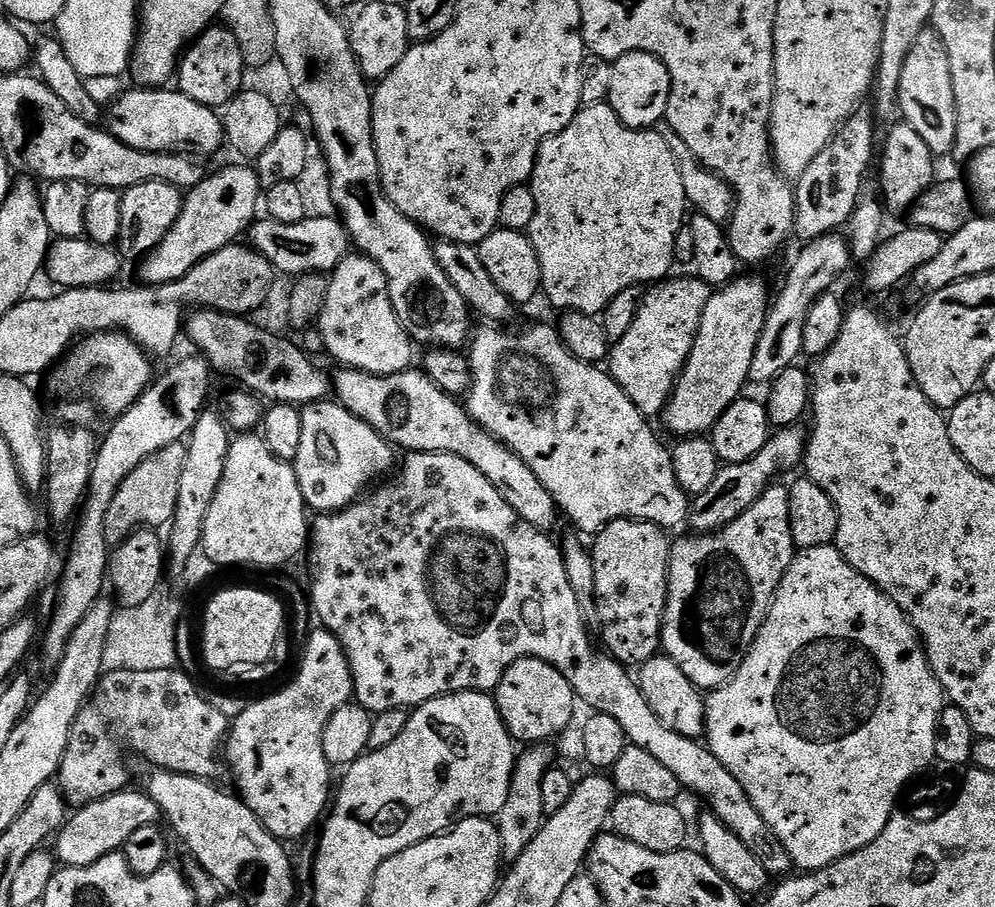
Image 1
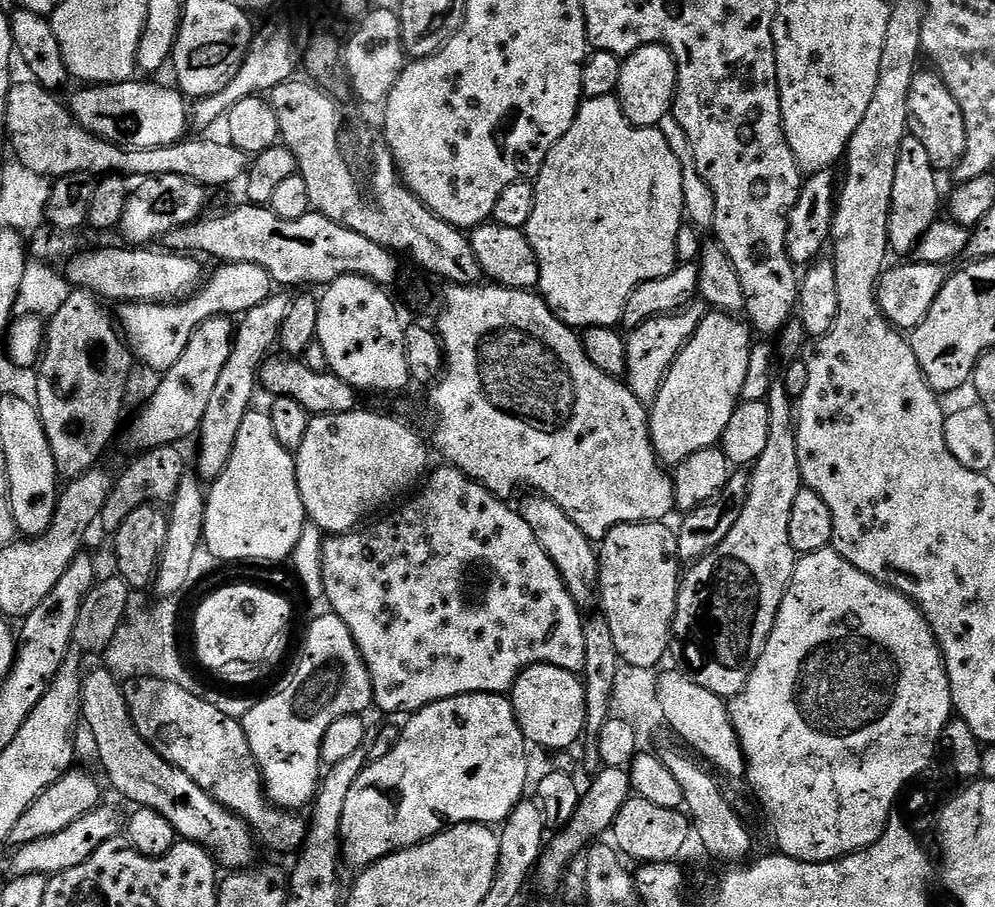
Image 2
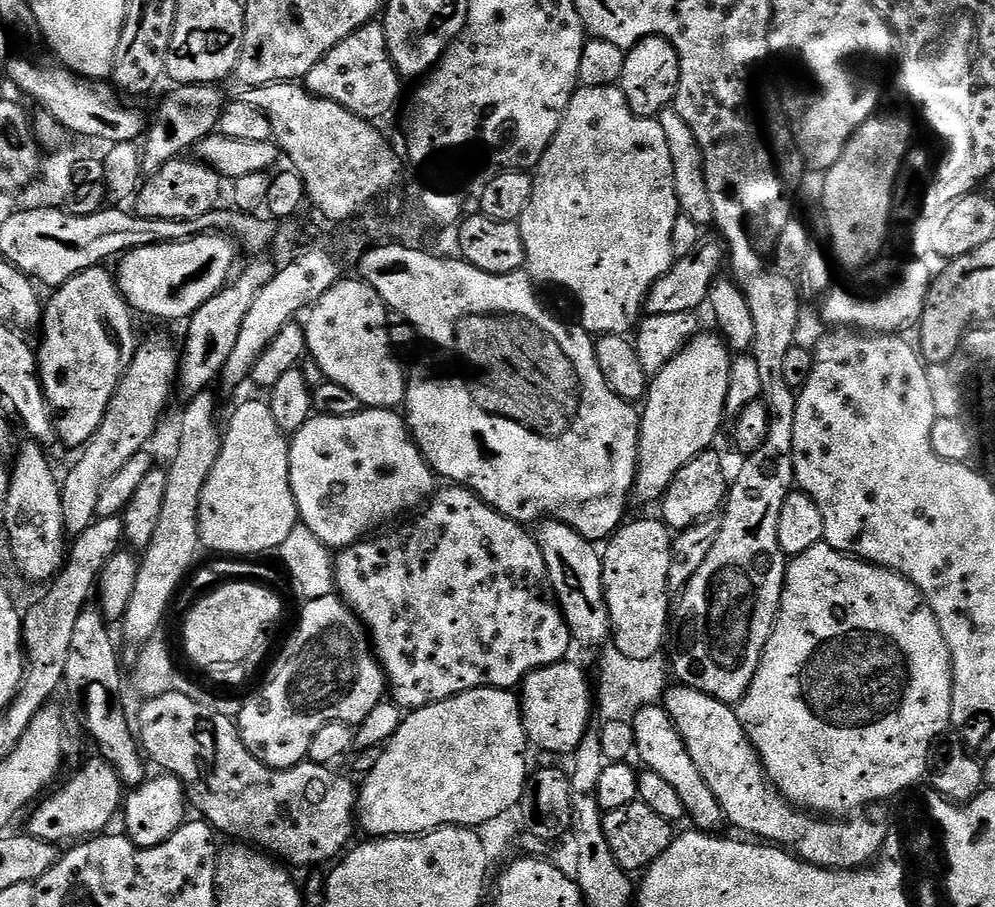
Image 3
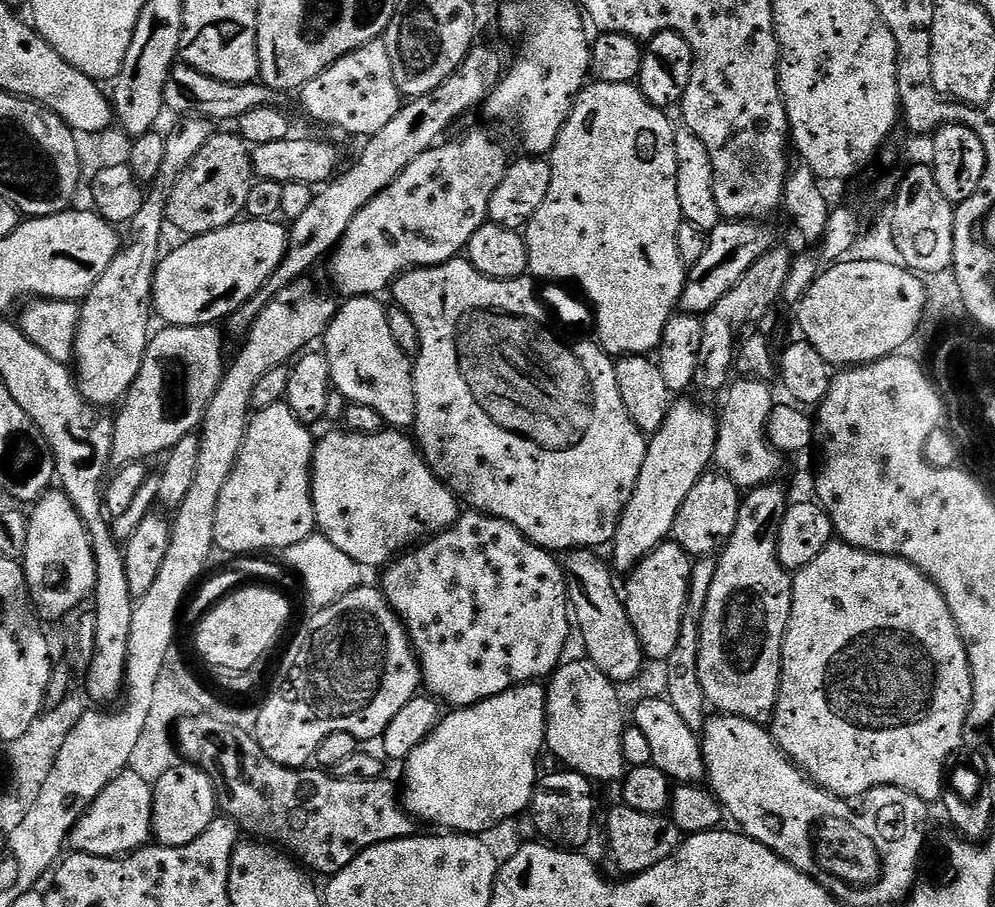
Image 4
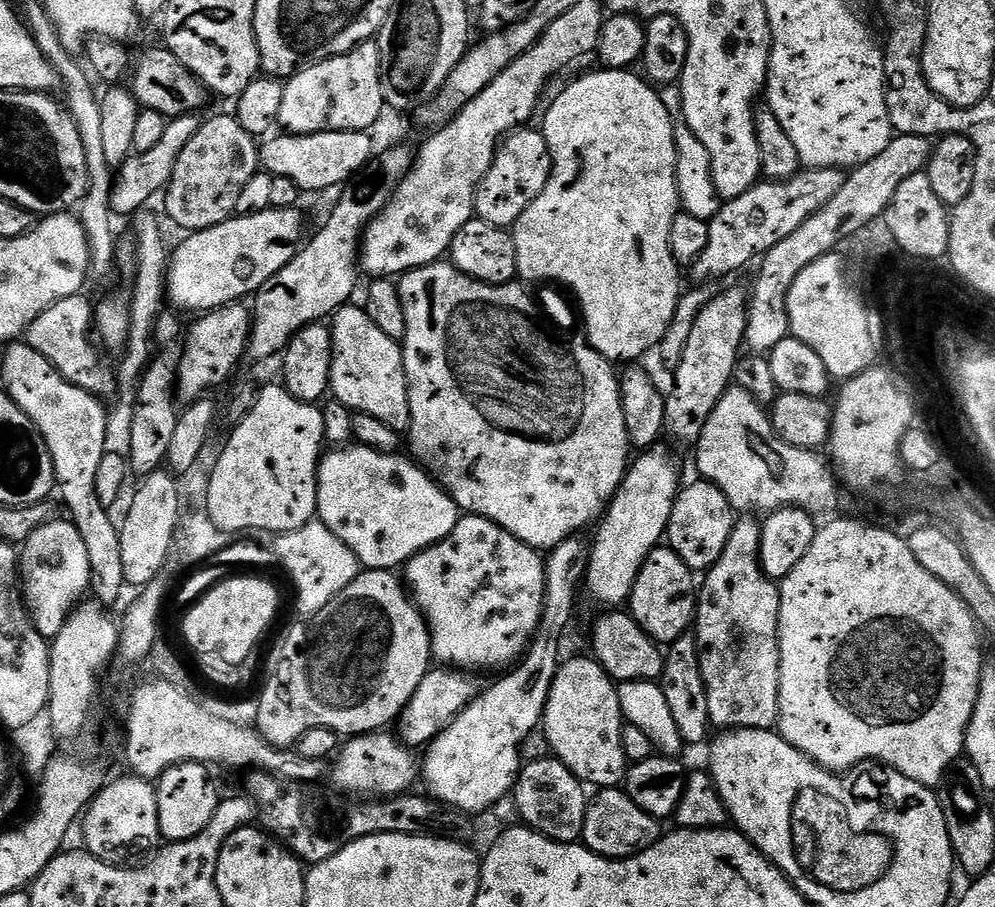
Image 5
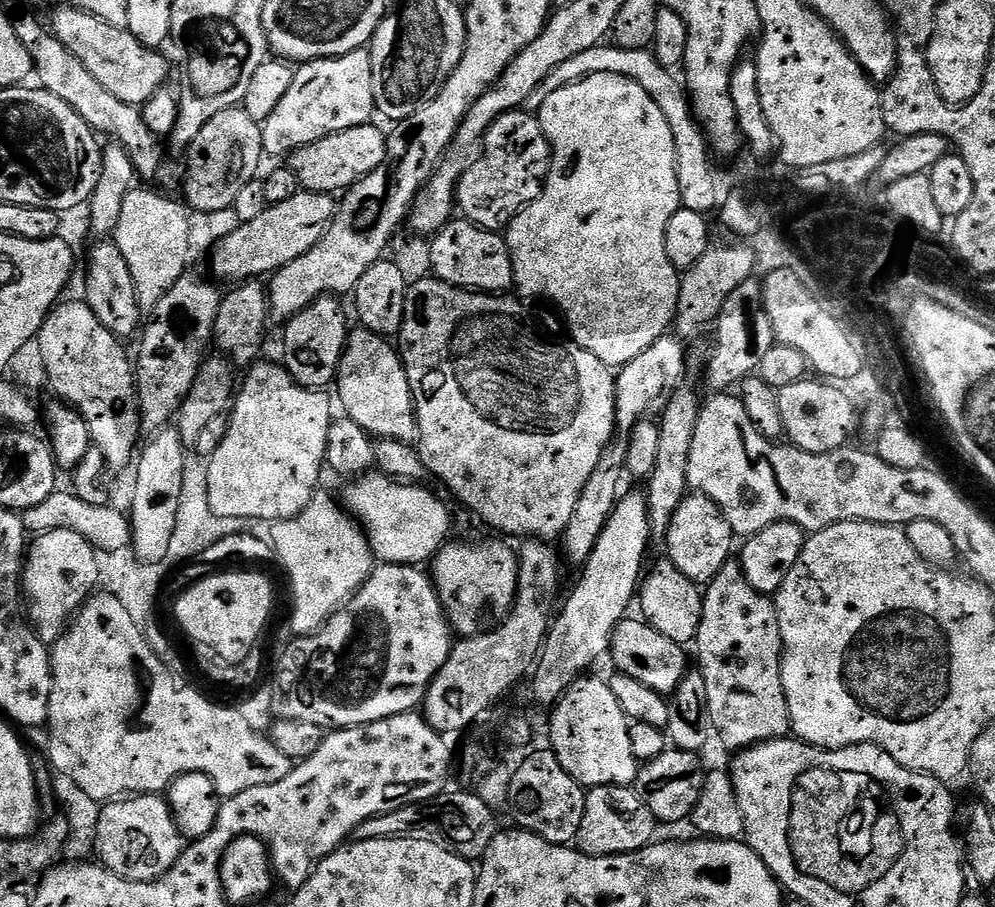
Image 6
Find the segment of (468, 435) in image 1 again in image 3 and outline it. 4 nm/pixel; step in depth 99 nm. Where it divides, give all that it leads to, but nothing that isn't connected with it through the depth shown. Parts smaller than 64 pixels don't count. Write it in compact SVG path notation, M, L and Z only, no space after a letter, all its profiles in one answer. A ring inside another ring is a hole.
M545 520L535 529L536 545L542 550L542 558L546 562L548 582L551 595L561 612L564 613L564 621L568 629L572 631L572 639L579 644L600 644L609 639L612 632L612 620L608 616L608 607L604 597L604 561L602 552L593 541L588 540L578 530L566 526L560 520Z

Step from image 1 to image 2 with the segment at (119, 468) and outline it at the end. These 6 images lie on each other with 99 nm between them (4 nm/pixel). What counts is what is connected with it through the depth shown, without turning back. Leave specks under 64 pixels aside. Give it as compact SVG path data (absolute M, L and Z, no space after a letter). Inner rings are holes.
M212 316L192 331L182 356L159 377L160 385L153 390L148 405L137 414L128 432L130 447L140 448L136 450L166 448L179 445L179 440L187 436L197 435L210 390L214 390L218 374L222 374L222 366L226 366L226 358L230 358L233 339L234 324L226 316Z

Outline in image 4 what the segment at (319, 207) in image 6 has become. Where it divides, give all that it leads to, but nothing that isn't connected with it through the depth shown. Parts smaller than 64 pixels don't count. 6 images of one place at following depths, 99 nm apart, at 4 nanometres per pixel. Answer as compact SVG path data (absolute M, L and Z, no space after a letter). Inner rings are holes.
M241 218L234 224L226 224L223 228L216 228L212 232L207 232L201 236L194 236L185 239L183 242L185 244L180 244L177 246L173 252L165 251L163 253L162 259L157 263L156 271L154 275L154 283L151 289L150 300L154 305L156 304L156 312L158 315L164 319L163 323L168 326L194 326L195 324L211 324L215 325L216 320L220 320L229 317L233 312L236 311L237 307L243 305L246 301L252 298L252 294L265 282L269 281L272 277L273 272L276 271L277 265L280 264L281 258L284 256L284 251L287 248L288 234L287 229L283 223L275 224L277 221L275 219L251 219L251 218Z

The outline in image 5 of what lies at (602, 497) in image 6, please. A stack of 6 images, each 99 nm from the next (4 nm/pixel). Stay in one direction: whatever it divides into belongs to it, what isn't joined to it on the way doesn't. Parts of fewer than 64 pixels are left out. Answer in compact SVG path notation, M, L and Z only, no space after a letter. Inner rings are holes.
M577 534L566 538L559 544L556 548L551 549L547 553L546 563L544 565L544 573L546 574L546 594L544 595L544 613L540 619L540 630L536 633L526 655L513 667L511 670L505 671L504 676L500 681L497 682L493 688L485 687L481 691L480 695L476 697L475 700L471 700L468 703L468 708L462 710L462 714L458 714L458 718L454 718L454 722L449 728L442 733L442 735L437 736L431 744L427 745L426 751L422 756L422 784L424 784L428 789L426 789L427 795L431 799L438 800L442 804L448 804L452 808L457 808L459 812L466 812L469 814L477 814L476 812L484 812L487 810L495 809L496 803L502 799L505 799L515 789L516 780L520 777L520 769L522 767L522 759L520 760L520 743L531 734L532 731L539 729L541 727L544 718L544 707L548 701L548 695L550 694L550 686L554 682L557 670L560 669L562 663L562 655L560 656L560 635L568 628L568 623L572 620L572 615L576 612L576 591L581 591L582 585L585 583L586 577L588 575L588 563L590 562L590 554L592 553L592 545L583 535Z

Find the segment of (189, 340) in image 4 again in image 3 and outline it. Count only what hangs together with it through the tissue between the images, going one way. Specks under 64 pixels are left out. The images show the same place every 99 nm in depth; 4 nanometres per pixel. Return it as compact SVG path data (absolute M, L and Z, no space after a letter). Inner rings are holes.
M141 343L136 349L136 356L133 358L129 372L124 376L124 380L117 388L113 396L112 404L109 406L105 420L101 428L96 432L96 436L83 447L79 453L80 461L68 472L68 477L63 477L60 493L62 494L62 514L64 515L64 526L69 537L80 536L90 525L98 519L98 498L102 498L102 490L106 490L106 482L130 462L139 452L145 451L149 446L148 439L156 432L156 427L160 424L160 419L164 416L164 411L168 408L168 399L172 396L172 388L177 387L178 373L180 371L180 356L168 344L144 344Z

